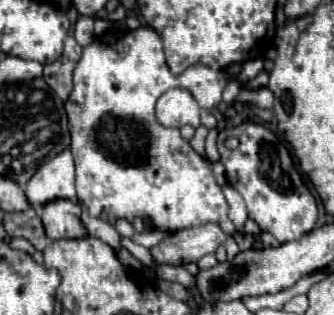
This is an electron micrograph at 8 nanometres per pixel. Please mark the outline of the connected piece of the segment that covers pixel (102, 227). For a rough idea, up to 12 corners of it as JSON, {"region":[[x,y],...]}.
{"region":[[81,214],[89,236],[119,248],[119,234],[113,224]]}

